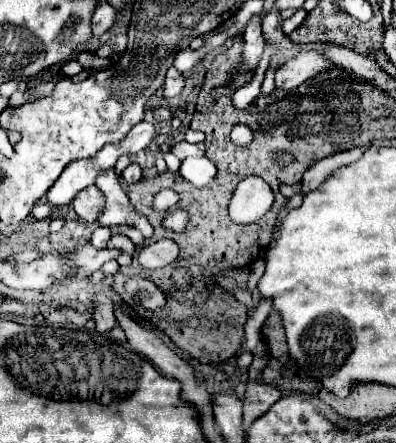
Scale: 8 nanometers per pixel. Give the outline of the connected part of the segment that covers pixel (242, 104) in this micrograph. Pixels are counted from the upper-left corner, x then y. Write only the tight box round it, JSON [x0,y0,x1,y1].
[234,43,276,109]

